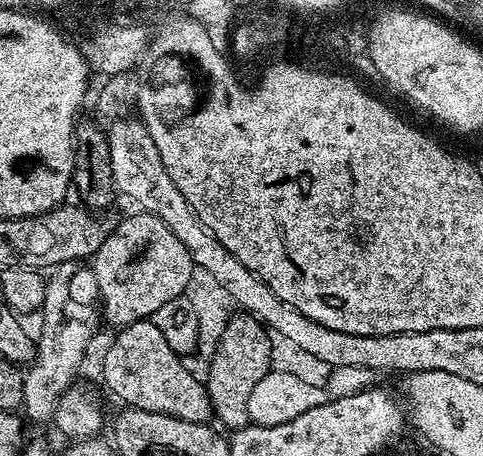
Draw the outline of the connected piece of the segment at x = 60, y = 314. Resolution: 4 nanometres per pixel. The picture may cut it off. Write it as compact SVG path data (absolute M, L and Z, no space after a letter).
M73 263L59 264L53 269L54 277L51 275L46 281L46 293L40 309L42 333L36 336L38 352L34 363L25 369L23 378L22 408L25 415L34 420L53 421L60 398L75 383L77 376L74 375L86 356L86 343L98 332L99 305L94 296L85 296L80 289L74 288L74 268Z

